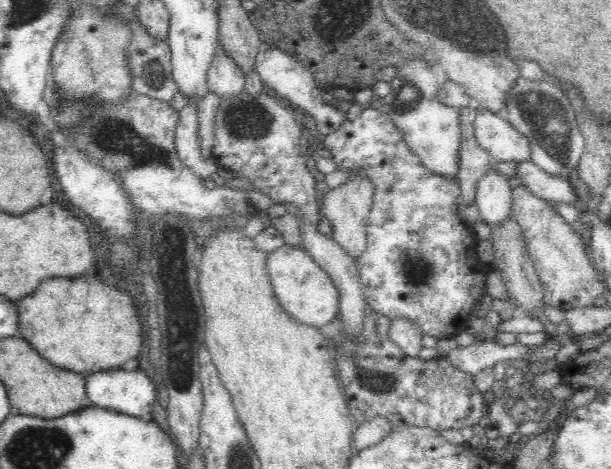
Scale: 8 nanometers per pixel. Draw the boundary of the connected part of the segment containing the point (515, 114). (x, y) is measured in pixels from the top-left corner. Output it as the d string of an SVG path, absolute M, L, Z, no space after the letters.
M519 73L514 85L510 88L510 91L507 91L503 107L503 116L506 120L523 137L528 139L528 144L530 144L530 157L528 159L550 174L566 176L568 181L570 179L577 181L579 161L585 143L576 121L574 108L568 101L568 97L564 95L564 91L558 85L550 83L550 81L544 81L544 79L538 81L528 80Z

